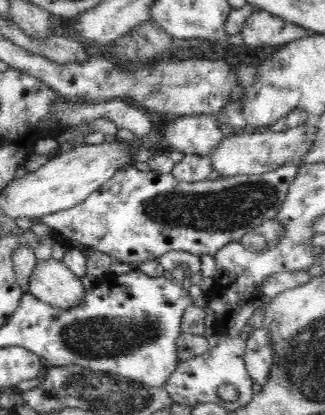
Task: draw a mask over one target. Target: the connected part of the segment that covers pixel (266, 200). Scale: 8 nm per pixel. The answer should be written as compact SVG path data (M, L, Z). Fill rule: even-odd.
M292 154L292 158L286 158L284 162L278 163L272 170L266 170L262 174L255 176L240 174L195 183L176 181L172 173L162 174L158 171L138 170L132 164L127 168L118 166L84 202L69 210L62 210L56 215L44 217L38 222L52 228L57 242L66 242L70 246L77 240L80 244L91 246L108 256L114 256L131 267L148 261L158 261L172 251L186 251L199 256L207 253L214 255L226 242L241 240L243 235L250 232L252 228L260 226L266 220L274 219L277 211L284 204L284 200L287 200L292 183L299 171L295 154Z

